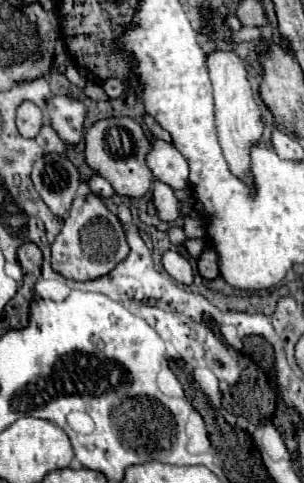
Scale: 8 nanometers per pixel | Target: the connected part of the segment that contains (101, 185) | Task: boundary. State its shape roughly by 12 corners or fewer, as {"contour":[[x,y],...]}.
{"contour":[[99,174],[91,176],[89,188],[97,196],[111,198],[115,190]]}

